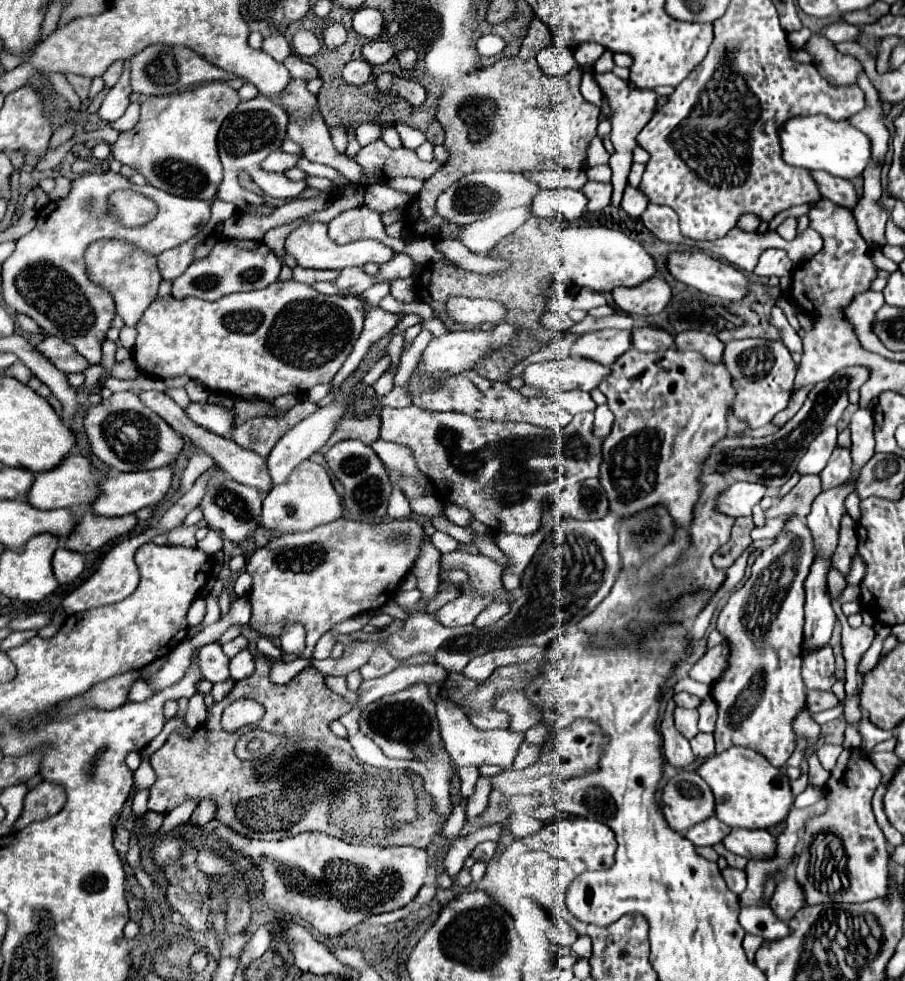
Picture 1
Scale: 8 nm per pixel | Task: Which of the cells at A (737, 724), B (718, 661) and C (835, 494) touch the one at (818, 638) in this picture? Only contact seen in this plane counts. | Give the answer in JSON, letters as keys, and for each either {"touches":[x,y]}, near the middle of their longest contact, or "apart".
{"A":{"touches":[804,599]},"B":"apart","C":{"touches":[823,555]}}

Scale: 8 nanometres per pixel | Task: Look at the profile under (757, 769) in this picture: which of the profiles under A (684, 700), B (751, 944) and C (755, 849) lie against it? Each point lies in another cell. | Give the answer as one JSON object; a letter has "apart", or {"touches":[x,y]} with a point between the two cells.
{"A":"apart","B":"apart","C":{"touches":[750,828]}}

